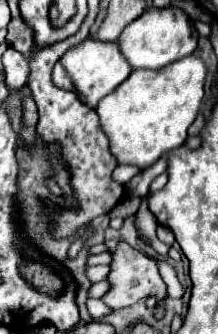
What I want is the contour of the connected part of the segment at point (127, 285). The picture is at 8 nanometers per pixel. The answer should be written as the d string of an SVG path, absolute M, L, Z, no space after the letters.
M119 241L115 251L111 253L111 271L107 275L107 281L111 285L111 289L107 291L105 295L105 305L111 307L111 309L121 309L125 305L131 305L135 301L139 301L141 297L145 295L153 295L157 297L157 301L161 303L165 297L167 297L167 287L163 283L161 277L157 277L157 263L153 259L147 259L139 249L131 247L129 243L125 241Z

